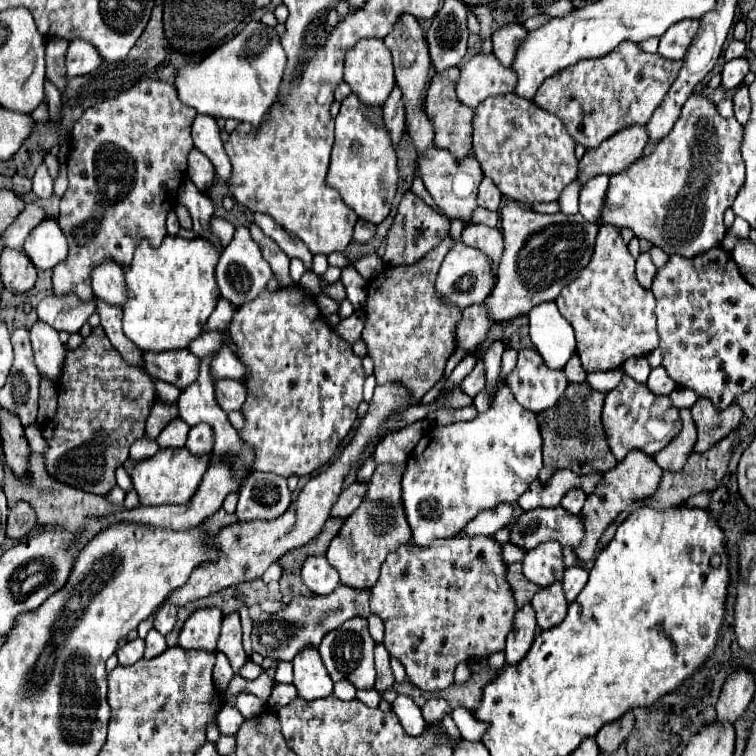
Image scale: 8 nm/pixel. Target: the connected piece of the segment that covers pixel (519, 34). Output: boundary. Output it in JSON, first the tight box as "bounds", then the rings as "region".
{"bounds":[491,24,527,66],"region":[[[511,24],[505,26],[501,30],[497,30],[491,40],[493,40],[493,54],[499,58],[499,62],[503,66],[511,66],[513,64],[513,56],[517,54],[517,48],[521,46],[521,40],[527,36],[527,28],[523,28],[521,24]]]}

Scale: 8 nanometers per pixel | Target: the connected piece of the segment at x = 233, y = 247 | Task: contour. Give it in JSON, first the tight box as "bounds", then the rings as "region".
{"bounds":[217,226,273,306],"region":[[[239,226],[235,230],[233,240],[229,242],[229,246],[223,248],[223,254],[217,262],[217,282],[219,282],[219,288],[221,288],[221,296],[227,298],[229,302],[233,302],[235,306],[247,304],[249,300],[255,300],[267,288],[267,282],[271,278],[273,278],[271,266],[263,260],[261,250],[253,242],[249,228]]]}

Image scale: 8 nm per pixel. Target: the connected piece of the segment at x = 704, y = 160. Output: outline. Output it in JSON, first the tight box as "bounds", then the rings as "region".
{"bounds":[601,90,745,256],"region":[[[695,90],[669,136],[627,170],[611,176],[601,224],[631,228],[637,238],[651,240],[665,254],[697,256],[721,246],[727,230],[723,214],[745,180],[741,140],[741,124],[723,118],[717,106]]]}

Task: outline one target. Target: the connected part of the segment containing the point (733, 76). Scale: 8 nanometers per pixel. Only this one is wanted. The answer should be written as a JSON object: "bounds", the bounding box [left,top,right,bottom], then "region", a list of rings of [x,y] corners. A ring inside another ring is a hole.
{"bounds":[723,58,749,88],"region":[[[745,58],[731,60],[723,66],[723,88],[737,88],[741,86],[743,78],[749,74],[749,62]]]}

